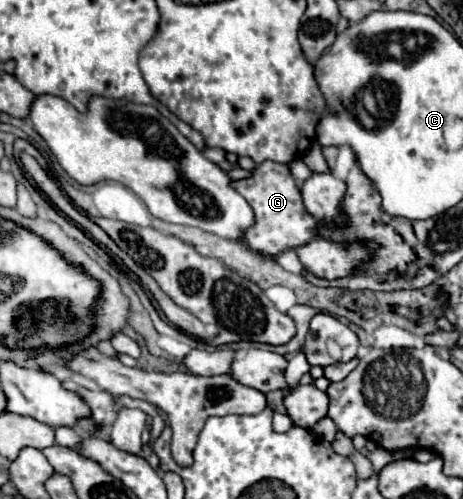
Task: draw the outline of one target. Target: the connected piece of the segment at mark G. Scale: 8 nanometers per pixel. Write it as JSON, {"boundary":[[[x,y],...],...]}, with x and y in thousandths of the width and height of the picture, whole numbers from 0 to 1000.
{"boundary":[[[570,323],[544,339],[540,355],[501,363],[501,371],[549,419],[553,443],[549,443],[549,451],[540,451],[540,459],[531,459],[527,487],[553,507],[596,515],[609,503],[631,499],[631,503],[639,503],[639,511],[661,543],[670,543],[687,559],[708,559],[708,563],[747,555],[747,547],[765,547],[765,539],[773,539],[773,531],[799,523],[799,515],[808,511],[808,495],[799,495],[799,491],[773,491],[773,483],[765,483],[765,491],[739,491],[739,487],[700,479],[687,467],[687,459],[683,459],[687,447],[652,411],[648,379],[644,379],[639,363],[631,359],[622,331]]]}

